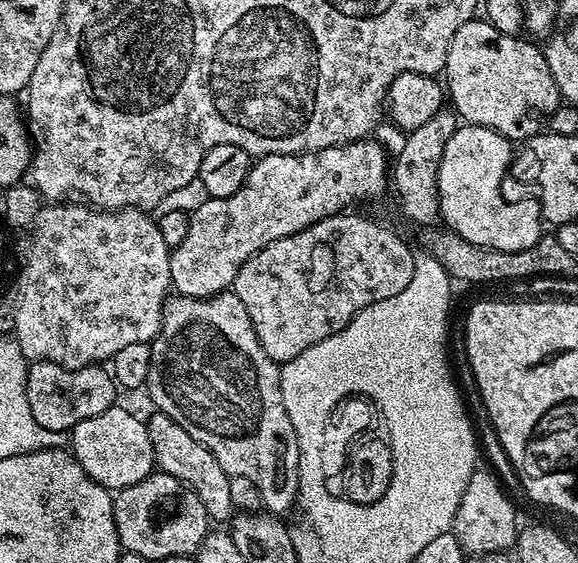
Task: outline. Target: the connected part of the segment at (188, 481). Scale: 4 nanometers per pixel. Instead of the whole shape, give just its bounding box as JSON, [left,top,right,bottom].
[145,410,235,520]

